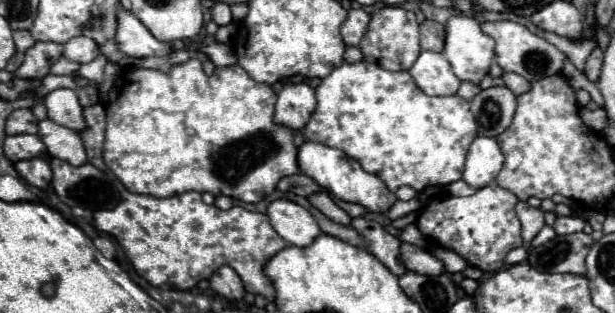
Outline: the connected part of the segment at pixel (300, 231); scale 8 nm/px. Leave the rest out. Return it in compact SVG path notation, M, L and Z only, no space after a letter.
M275 199L267 207L267 217L273 229L289 243L307 247L321 233L313 215L291 199Z

